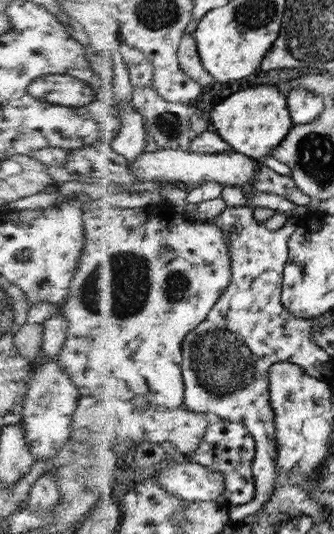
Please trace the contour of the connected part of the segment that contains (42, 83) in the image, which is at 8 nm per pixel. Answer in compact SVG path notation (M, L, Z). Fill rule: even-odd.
M63 74L37 77L29 84L28 93L39 100L68 107L83 107L100 97L95 84Z

